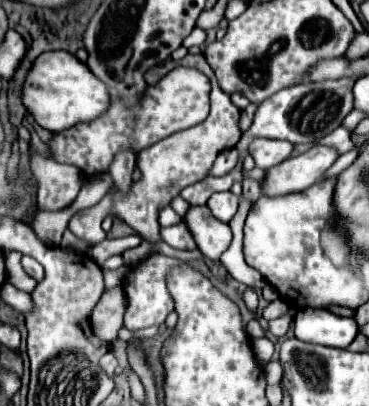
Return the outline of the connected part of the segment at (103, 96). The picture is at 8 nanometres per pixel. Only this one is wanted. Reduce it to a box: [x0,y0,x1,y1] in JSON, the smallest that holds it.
[22,50,110,134]

